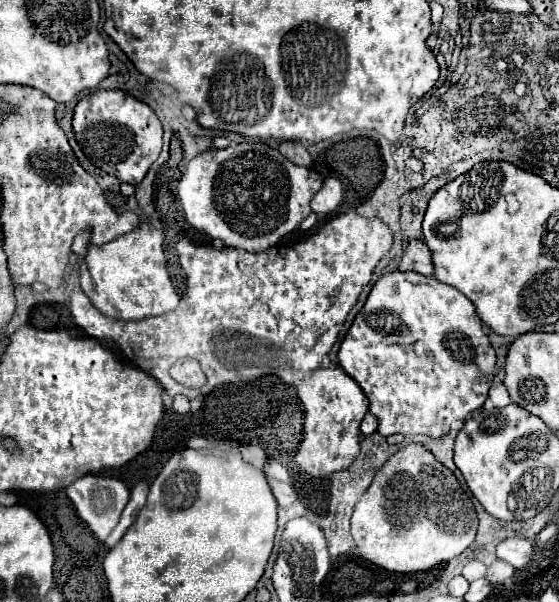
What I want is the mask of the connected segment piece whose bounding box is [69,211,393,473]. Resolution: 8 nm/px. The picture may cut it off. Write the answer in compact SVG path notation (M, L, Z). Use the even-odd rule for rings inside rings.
M347 211L327 221L297 245L273 247L263 253L249 253L231 247L223 249L203 247L191 243L189 239L179 239L175 245L171 243L165 245L167 265L171 265L171 271L199 269L199 273L175 273L183 277L185 283L185 293L181 295L179 307L175 311L143 321L129 321L129 323L113 321L103 313L99 313L79 287L73 289L69 309L79 327L83 327L95 339L115 341L125 353L125 357L129 361L133 359L135 365L139 365L145 373L155 377L171 397L181 393L189 397L190 402L195 399L203 400L203 407L197 413L193 413L193 437L221 433L223 437L235 439L239 443L259 445L269 459L283 463L289 469L289 473L297 473L295 453L299 451L299 445L303 441L303 437L299 437L303 427L301 423L303 409L299 409L301 403L295 395L295 387L303 381L305 375L309 375L309 369L311 371L317 369L321 365L323 355L331 351L349 311L357 303L357 297L361 295L363 287L371 281L373 273L371 267L375 267L377 261L391 251L391 247L393 247L391 229L379 217L359 217L355 211ZM273 317L279 317L279 323L231 323L231 319L273 319ZM215 319L223 327L223 331L217 331L221 335L215 333ZM181 357L193 357L201 363L205 375L203 387L185 387L179 385L175 379L171 379L169 369Z

